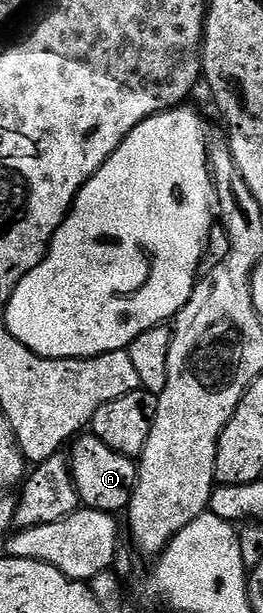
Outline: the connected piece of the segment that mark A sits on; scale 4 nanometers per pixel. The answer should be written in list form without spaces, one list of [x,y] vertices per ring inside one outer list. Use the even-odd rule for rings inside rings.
[[[80,435],[70,442],[69,464],[71,478],[75,481],[75,489],[79,493],[80,502],[86,508],[96,509],[102,513],[119,515],[131,503],[135,490],[135,481],[139,478],[139,470],[132,458],[113,451],[101,439],[93,435]]]

